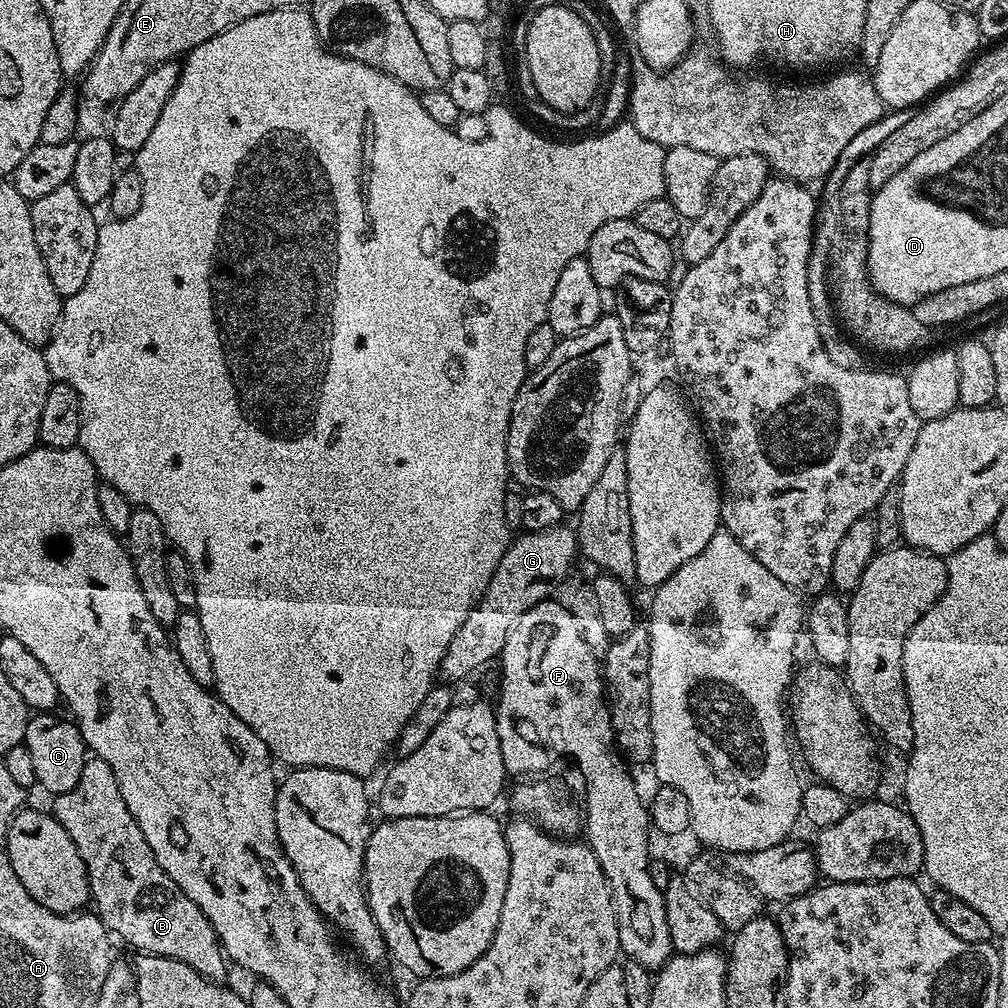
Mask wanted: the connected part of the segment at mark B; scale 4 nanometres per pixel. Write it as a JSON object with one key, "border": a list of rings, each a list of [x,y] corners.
{"border":[[[98,758],[85,759],[78,786],[59,793],[53,800],[56,801],[50,805],[50,811],[62,830],[70,834],[88,867],[94,912],[109,933],[121,936],[130,947],[137,948],[137,953],[174,958],[194,966],[207,980],[223,981],[230,964],[212,923],[186,898],[174,878],[158,866],[150,842],[146,842],[142,830],[138,830],[138,822],[126,810],[112,767]]]}

